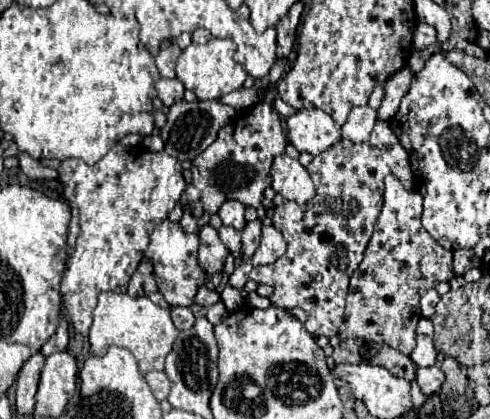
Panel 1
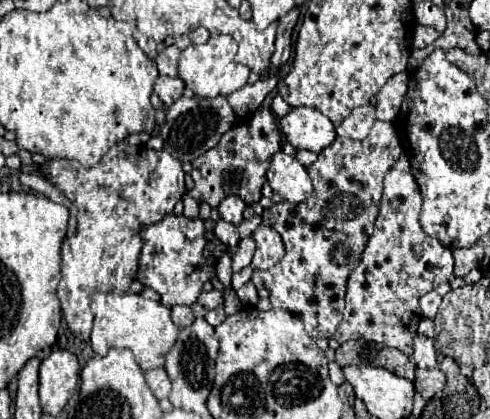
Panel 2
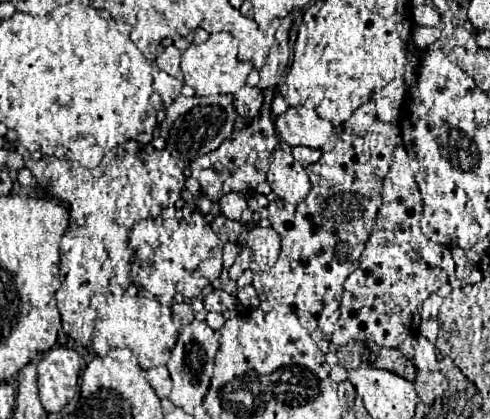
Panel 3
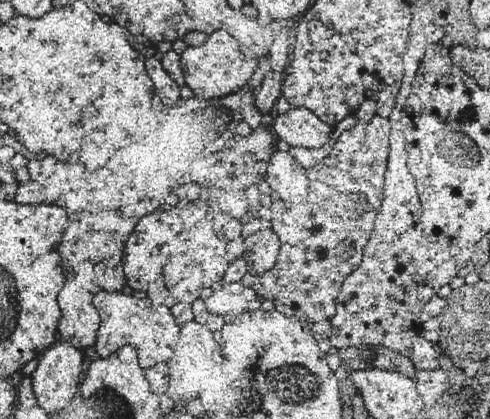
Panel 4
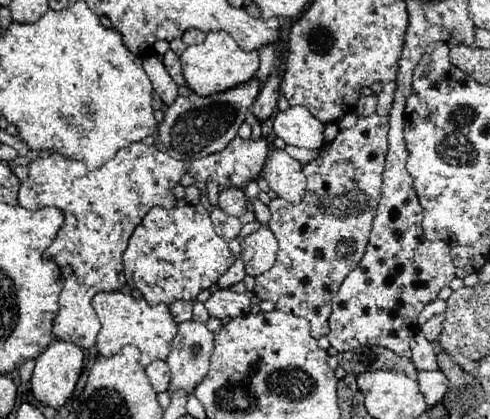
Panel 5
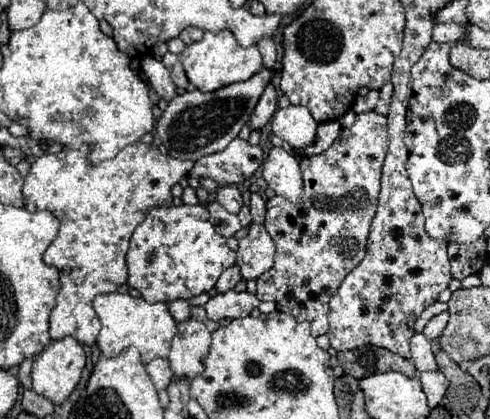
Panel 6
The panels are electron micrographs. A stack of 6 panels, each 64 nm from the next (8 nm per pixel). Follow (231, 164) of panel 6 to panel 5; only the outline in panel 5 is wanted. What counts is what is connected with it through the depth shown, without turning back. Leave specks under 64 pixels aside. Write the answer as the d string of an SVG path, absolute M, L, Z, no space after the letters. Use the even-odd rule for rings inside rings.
M236 136L224 150L212 154L212 156L202 156L202 158L192 160L188 174L196 182L204 182L204 184L214 182L222 188L226 188L226 186L246 186L250 180L254 180L262 172L266 158L268 158L268 142L264 138L244 140L244 138Z

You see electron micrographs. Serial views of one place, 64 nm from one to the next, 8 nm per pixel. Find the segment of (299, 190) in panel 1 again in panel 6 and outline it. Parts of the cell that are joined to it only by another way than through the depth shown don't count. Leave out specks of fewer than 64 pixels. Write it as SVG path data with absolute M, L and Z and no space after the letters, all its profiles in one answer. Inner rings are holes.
M272 148L264 160L262 174L268 186L290 202L302 200L302 174L298 158L290 156L284 148Z

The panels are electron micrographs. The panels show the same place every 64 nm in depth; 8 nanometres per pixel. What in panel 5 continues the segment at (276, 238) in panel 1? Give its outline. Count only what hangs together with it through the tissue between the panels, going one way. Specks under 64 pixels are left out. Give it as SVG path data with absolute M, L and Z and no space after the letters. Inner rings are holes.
M266 226L242 238L240 244L242 244L240 260L244 260L248 276L258 276L274 266L278 244L274 234Z

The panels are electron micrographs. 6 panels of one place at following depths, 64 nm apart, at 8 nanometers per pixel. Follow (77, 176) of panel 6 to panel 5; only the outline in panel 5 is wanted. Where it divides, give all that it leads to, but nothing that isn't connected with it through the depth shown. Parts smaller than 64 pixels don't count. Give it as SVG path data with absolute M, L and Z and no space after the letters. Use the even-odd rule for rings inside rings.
M134 142L122 148L112 160L96 170L86 170L80 160L60 154L30 162L30 174L20 186L18 204L22 208L56 204L64 212L64 226L44 252L48 260L54 258L64 282L60 310L52 322L52 334L56 338L64 338L80 348L92 348L96 344L100 322L90 304L92 296L98 292L120 291L126 284L122 254L132 230L150 208L172 208L176 204L172 190L178 186L180 176L188 166L190 162L176 160L148 142Z

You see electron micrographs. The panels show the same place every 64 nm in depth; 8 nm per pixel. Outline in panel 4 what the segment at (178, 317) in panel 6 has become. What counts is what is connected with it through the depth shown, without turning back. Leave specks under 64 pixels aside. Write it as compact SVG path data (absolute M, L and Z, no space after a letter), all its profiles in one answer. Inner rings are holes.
M176 302L170 308L170 312L172 312L172 316L174 316L174 320L176 320L178 326L182 326L182 324L186 324L186 322L192 320L192 306L186 304L186 302Z

